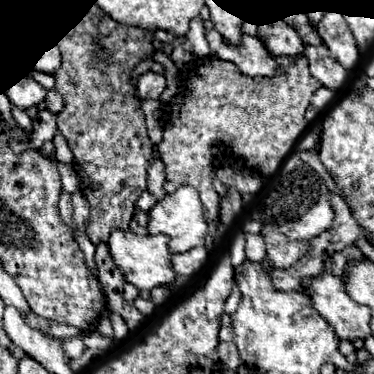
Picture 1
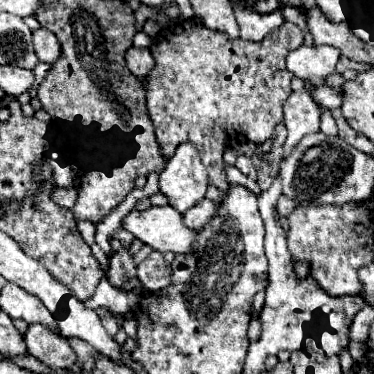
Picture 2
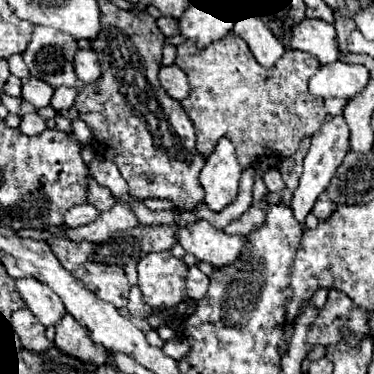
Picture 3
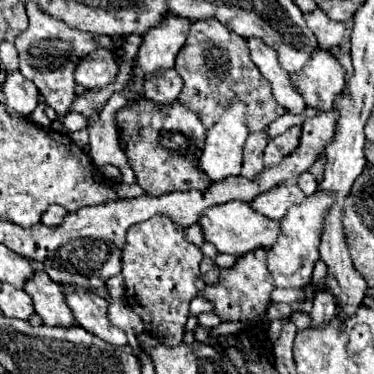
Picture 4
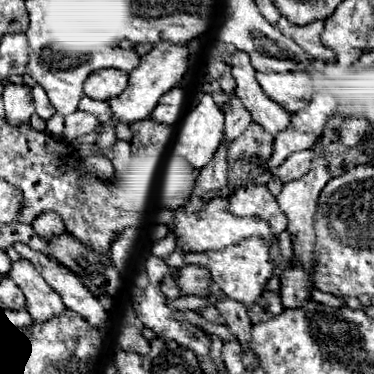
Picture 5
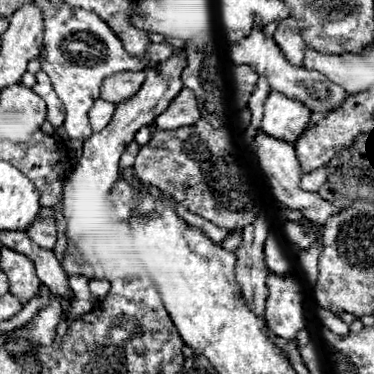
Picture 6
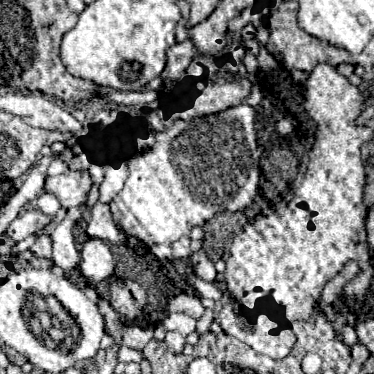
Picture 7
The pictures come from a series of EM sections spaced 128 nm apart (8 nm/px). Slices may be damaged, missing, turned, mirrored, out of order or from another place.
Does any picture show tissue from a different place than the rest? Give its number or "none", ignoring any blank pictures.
7

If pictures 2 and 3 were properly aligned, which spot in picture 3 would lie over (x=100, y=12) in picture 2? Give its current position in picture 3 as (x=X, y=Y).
(x=129, y=22)

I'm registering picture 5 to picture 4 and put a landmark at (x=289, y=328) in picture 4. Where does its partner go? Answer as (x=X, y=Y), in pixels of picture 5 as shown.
(x=247, y=332)

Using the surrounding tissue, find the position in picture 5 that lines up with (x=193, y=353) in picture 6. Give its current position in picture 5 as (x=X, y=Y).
(x=162, y=341)

